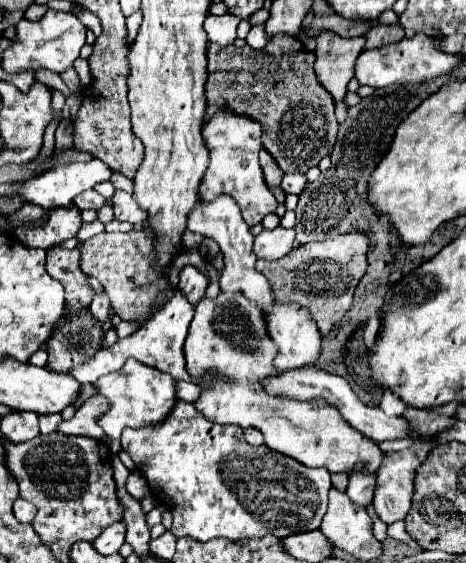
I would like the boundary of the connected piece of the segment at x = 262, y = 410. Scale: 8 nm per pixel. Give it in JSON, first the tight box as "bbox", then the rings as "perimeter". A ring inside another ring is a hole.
{"bbox":[183,291,387,473],"perimeter":[[[221,291],[215,299],[203,297],[201,303],[197,303],[195,307],[195,317],[191,321],[183,349],[187,359],[187,371],[191,377],[199,381],[197,385],[201,389],[201,397],[193,405],[207,419],[217,423],[235,423],[239,427],[257,427],[265,435],[265,443],[273,451],[293,457],[307,467],[325,467],[331,473],[351,473],[351,469],[355,469],[357,465],[357,439],[359,439],[359,463],[365,465],[365,473],[375,473],[383,463],[387,451],[379,449],[377,441],[359,435],[355,427],[349,427],[349,423],[345,423],[345,419],[337,415],[337,409],[329,407],[325,399],[295,401],[295,399],[277,399],[275,395],[265,395],[265,387],[261,387],[257,379],[265,379],[265,375],[281,375],[279,371],[273,371],[277,345],[273,343],[273,339],[269,339],[269,333],[265,331],[265,311],[261,311],[257,303],[245,299],[243,295],[233,295],[233,291],[231,293]],[[209,371],[217,371],[217,377],[211,381],[205,379]]]}

